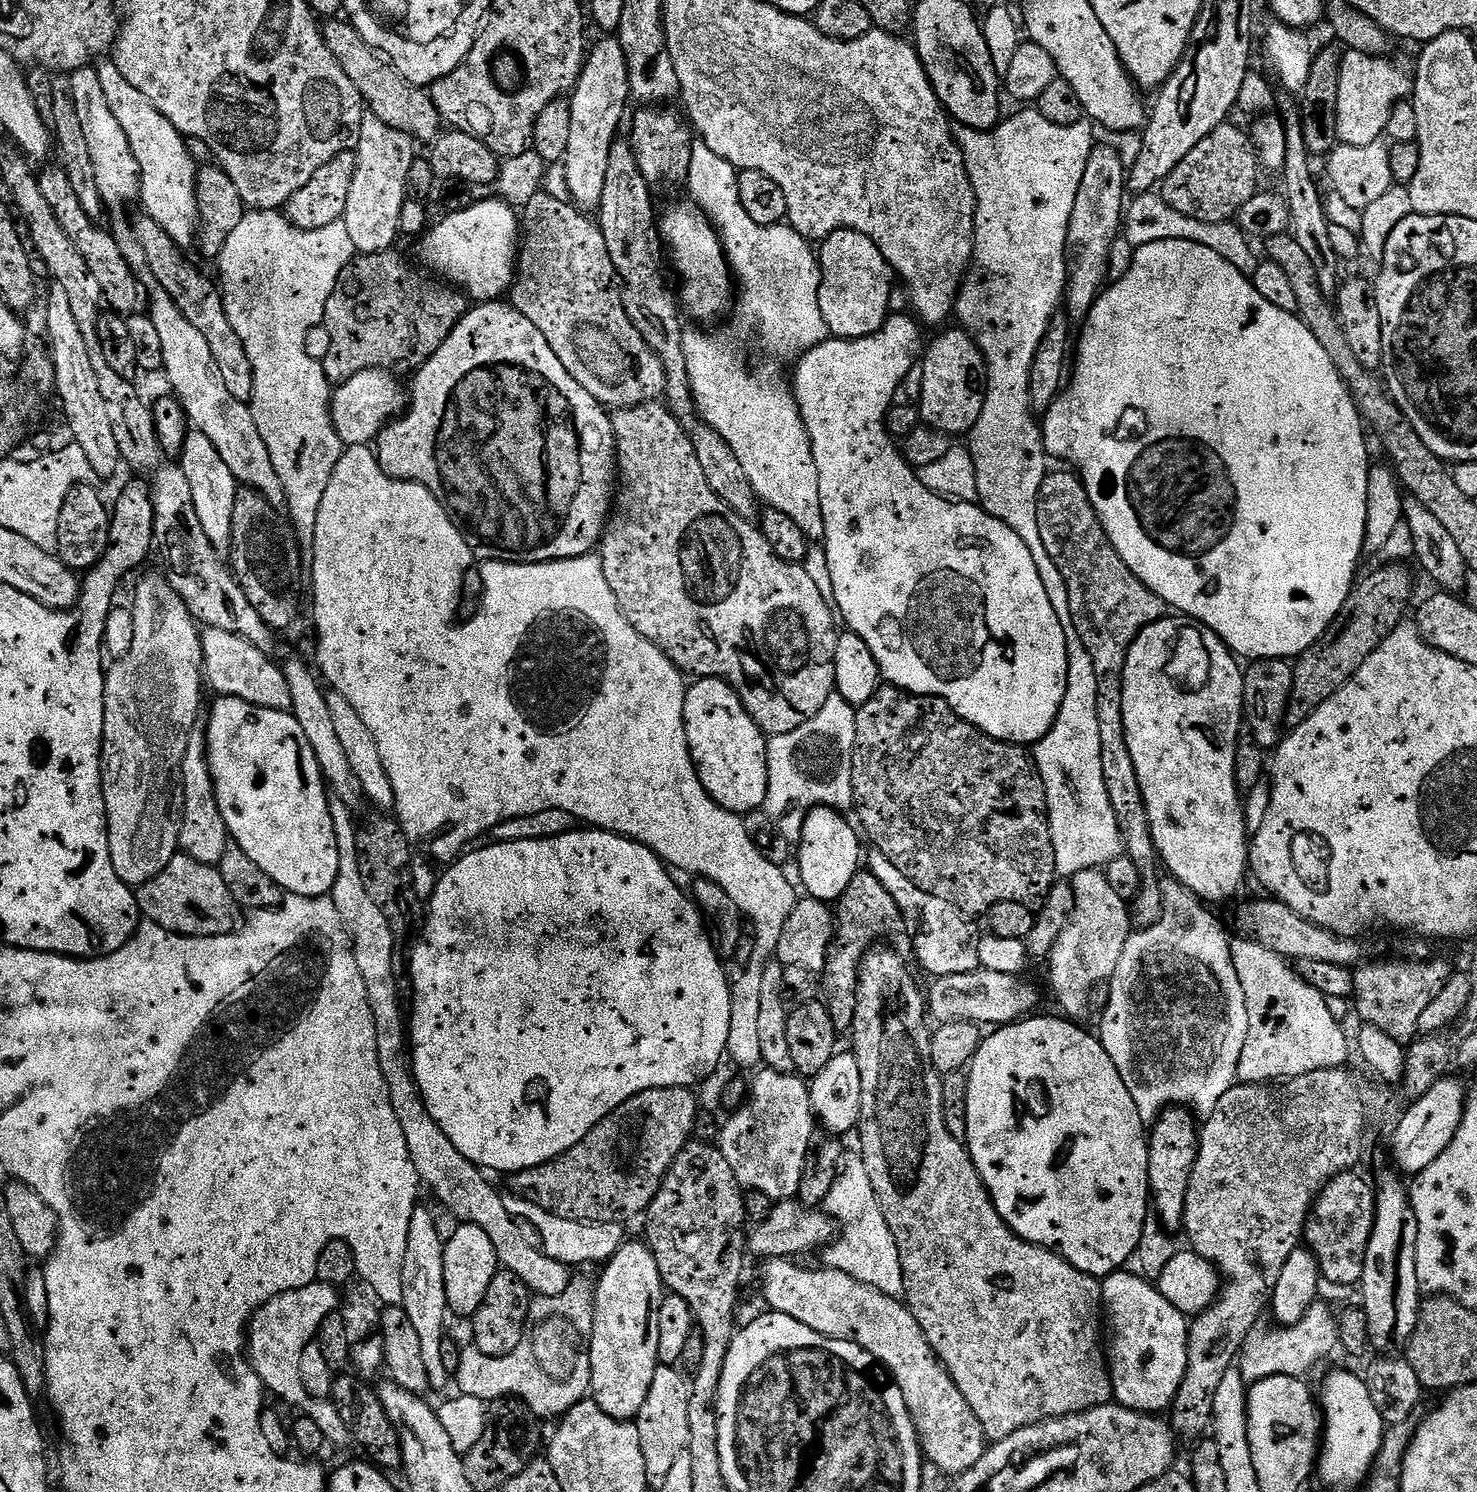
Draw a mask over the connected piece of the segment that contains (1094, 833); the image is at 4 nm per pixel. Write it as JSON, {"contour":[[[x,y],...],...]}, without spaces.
{"contour":[[[1029,110],[1016,112],[1009,120],[1008,117],[1001,119],[989,132],[963,126],[957,127],[954,132],[976,195],[976,255],[971,271],[960,285],[960,295],[954,301],[954,316],[960,319],[959,327],[974,337],[988,365],[988,386],[982,414],[966,436],[966,447],[974,458],[978,478],[978,503],[984,511],[1010,526],[1010,530],[1014,530],[1014,534],[1030,546],[1034,566],[1038,566],[1038,575],[1042,577],[1042,586],[1046,586],[1046,594],[1050,594],[1050,606],[1054,606],[1054,614],[1058,614],[1058,622],[1062,622],[1062,630],[1066,630],[1066,698],[1062,698],[1052,729],[1034,745],[1034,763],[1046,790],[1048,825],[1054,846],[1056,874],[1060,878],[1071,878],[1091,868],[1103,869],[1114,862],[1114,858],[1125,855],[1123,834],[1120,833],[1118,818],[1102,776],[1098,678],[1094,674],[1094,662],[1090,654],[1086,654],[1078,626],[1074,626],[1074,614],[1070,614],[1066,578],[1062,578],[1062,570],[1054,566],[1054,558],[1050,558],[1050,550],[1046,550],[1042,534],[1038,534],[1038,490],[1050,465],[1044,451],[1041,425],[1032,411],[1030,398],[1030,366],[1034,362],[1034,354],[1038,354],[1038,342],[1042,342],[1049,322],[1057,315],[1064,288],[1068,285],[1068,227],[1070,214],[1074,214],[1074,198],[1078,198],[1078,186],[1082,186],[1082,174],[1086,174],[1086,162],[1090,162],[1094,147],[1091,127],[1093,125],[1088,122],[1054,126],[1054,122],[1046,122],[1040,112]]]}

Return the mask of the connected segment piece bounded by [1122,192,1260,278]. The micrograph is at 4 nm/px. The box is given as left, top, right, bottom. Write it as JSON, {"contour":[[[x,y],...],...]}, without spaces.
{"contour":[[[1156,192],[1139,193],[1129,201],[1122,230],[1124,238],[1136,247],[1158,241],[1190,241],[1207,246],[1221,254],[1222,258],[1232,266],[1238,267],[1239,272],[1249,278],[1253,276],[1260,263],[1259,257],[1255,256],[1250,246],[1249,237],[1241,231],[1237,223],[1206,223],[1199,222],[1196,218],[1187,218],[1186,214],[1179,213]]]}

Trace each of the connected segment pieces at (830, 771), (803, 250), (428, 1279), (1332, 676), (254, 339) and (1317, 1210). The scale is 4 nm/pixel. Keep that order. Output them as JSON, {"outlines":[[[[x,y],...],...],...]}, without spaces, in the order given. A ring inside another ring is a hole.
{"outlines":[[[[840,692],[826,698],[826,706],[798,730],[768,740],[768,793],[763,811],[787,840],[799,842],[808,815],[816,808],[853,807],[852,751],[856,741],[857,709]]],[[[696,138],[692,142],[692,153],[690,154],[690,174],[686,181],[686,189],[690,195],[691,203],[697,208],[701,208],[705,216],[708,217],[710,223],[716,227],[716,233],[720,236],[720,241],[724,244],[724,254],[728,257],[728,267],[734,273],[735,283],[738,285],[738,308],[740,304],[740,324],[750,331],[756,332],[756,340],[760,343],[760,348],[768,356],[792,356],[791,358],[799,358],[804,355],[808,349],[823,344],[829,339],[830,333],[826,326],[826,318],[822,318],[822,309],[818,306],[818,286],[820,285],[820,261],[817,253],[814,251],[813,245],[802,234],[798,234],[796,229],[787,223],[779,224],[759,224],[754,222],[754,218],[750,218],[750,214],[746,214],[745,208],[742,207],[742,198],[738,198],[738,170],[730,162],[726,162],[726,158],[718,158],[718,154],[714,154],[714,150],[710,150],[710,146],[706,146],[706,142]]],[[[417,1206],[414,1218],[410,1218],[410,1238],[406,1238],[406,1262],[402,1266],[402,1306],[406,1314],[410,1314],[410,1322],[416,1327],[418,1338],[422,1338],[422,1359],[426,1365],[428,1387],[432,1390],[450,1384],[450,1376],[441,1357],[441,1343],[446,1336],[444,1316],[449,1315],[444,1277],[445,1243],[431,1210]]],[[[1388,564],[1377,572],[1372,572],[1368,577],[1361,579],[1352,589],[1352,593],[1346,598],[1338,618],[1328,627],[1328,633],[1310,650],[1306,650],[1301,656],[1295,657],[1292,670],[1292,693],[1288,703],[1287,727],[1298,727],[1326,698],[1330,698],[1374,654],[1374,650],[1381,644],[1389,632],[1397,626],[1405,623],[1404,611],[1412,600],[1412,572],[1403,568],[1400,564]]],[[[252,210],[244,215],[242,222],[238,222],[234,234],[226,238],[226,246],[222,246],[218,257],[218,284],[222,289],[226,318],[230,318],[234,334],[242,338],[246,346],[246,358],[250,358],[250,366],[254,370],[254,390],[250,401],[254,422],[258,426],[258,434],[262,434],[262,442],[266,442],[266,450],[270,450],[270,462],[274,462],[274,470],[278,470],[278,478],[282,478],[291,527],[308,546],[314,542],[314,526],[318,522],[322,494],[326,494],[334,466],[338,466],[346,446],[332,425],[333,385],[326,378],[323,363],[310,358],[304,344],[310,330],[323,325],[330,294],[340,281],[344,267],[356,255],[356,247],[354,242],[350,242],[350,233],[346,231],[343,220],[322,226],[322,230],[302,230],[293,226],[287,215],[279,211]],[[280,292],[288,292],[288,308],[281,312]]],[[[1349,1170],[1335,1176],[1326,1185],[1327,1191],[1317,1196],[1304,1227],[1303,1243],[1316,1260],[1321,1277],[1344,1288],[1360,1283],[1376,1221],[1376,1192],[1358,1173]]]]}

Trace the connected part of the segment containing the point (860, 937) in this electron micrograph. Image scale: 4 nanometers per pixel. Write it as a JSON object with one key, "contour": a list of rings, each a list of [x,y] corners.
{"contour":[[[867,870],[857,872],[850,886],[844,891],[834,912],[832,944],[822,973],[822,996],[828,1005],[828,1013],[837,1033],[844,1034],[851,1029],[856,1013],[856,988],[859,986],[860,964],[868,950],[881,938],[892,936],[902,928],[902,913],[894,898]]]}

